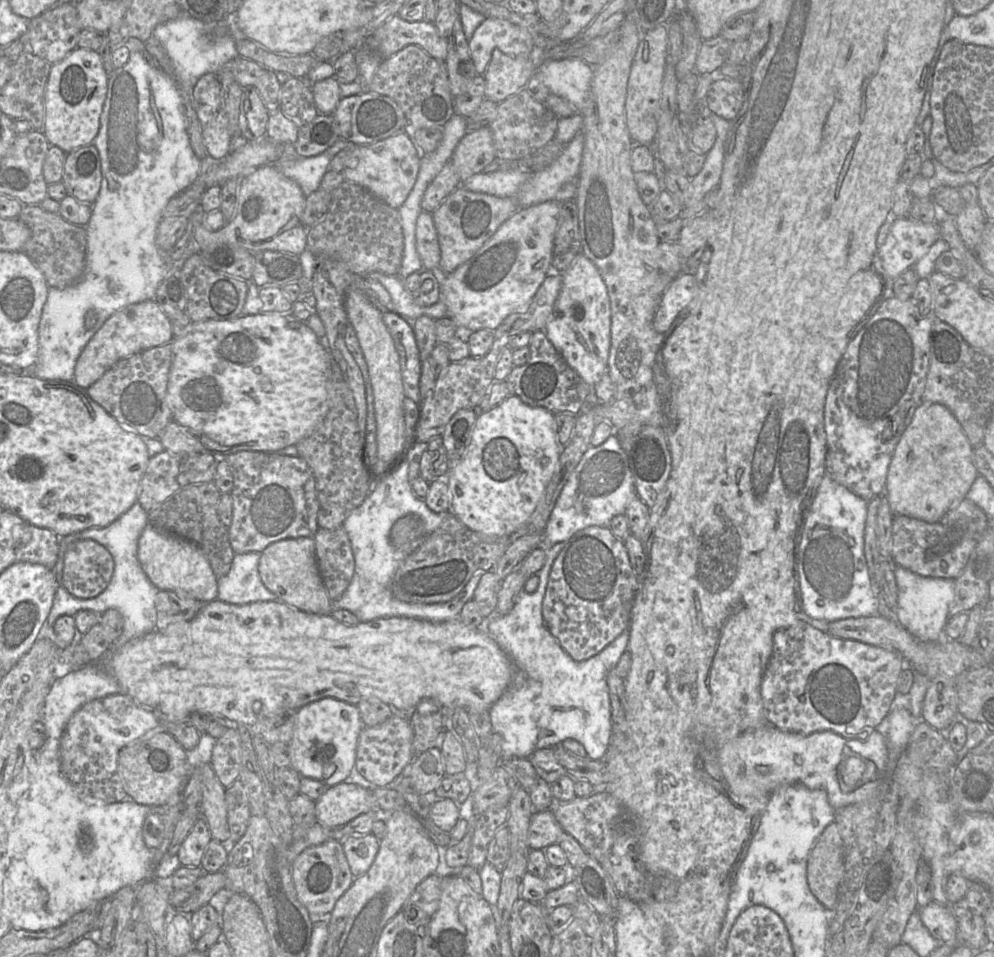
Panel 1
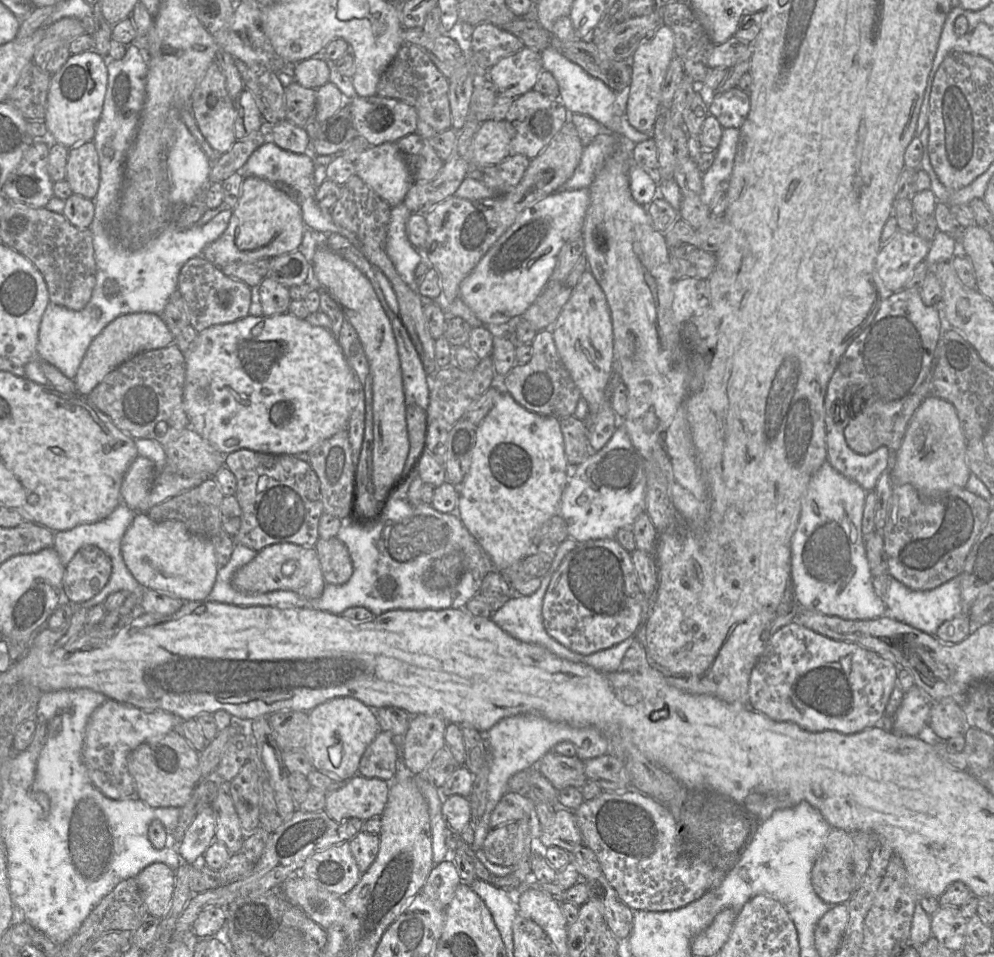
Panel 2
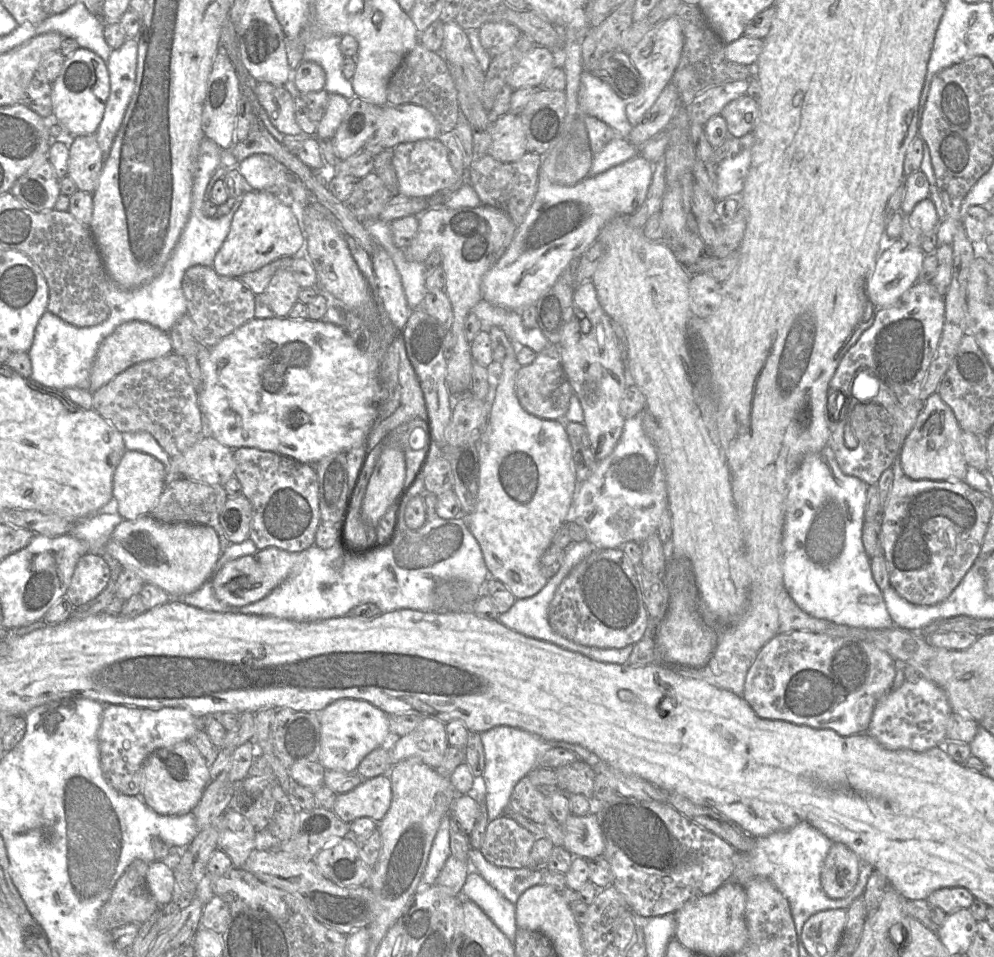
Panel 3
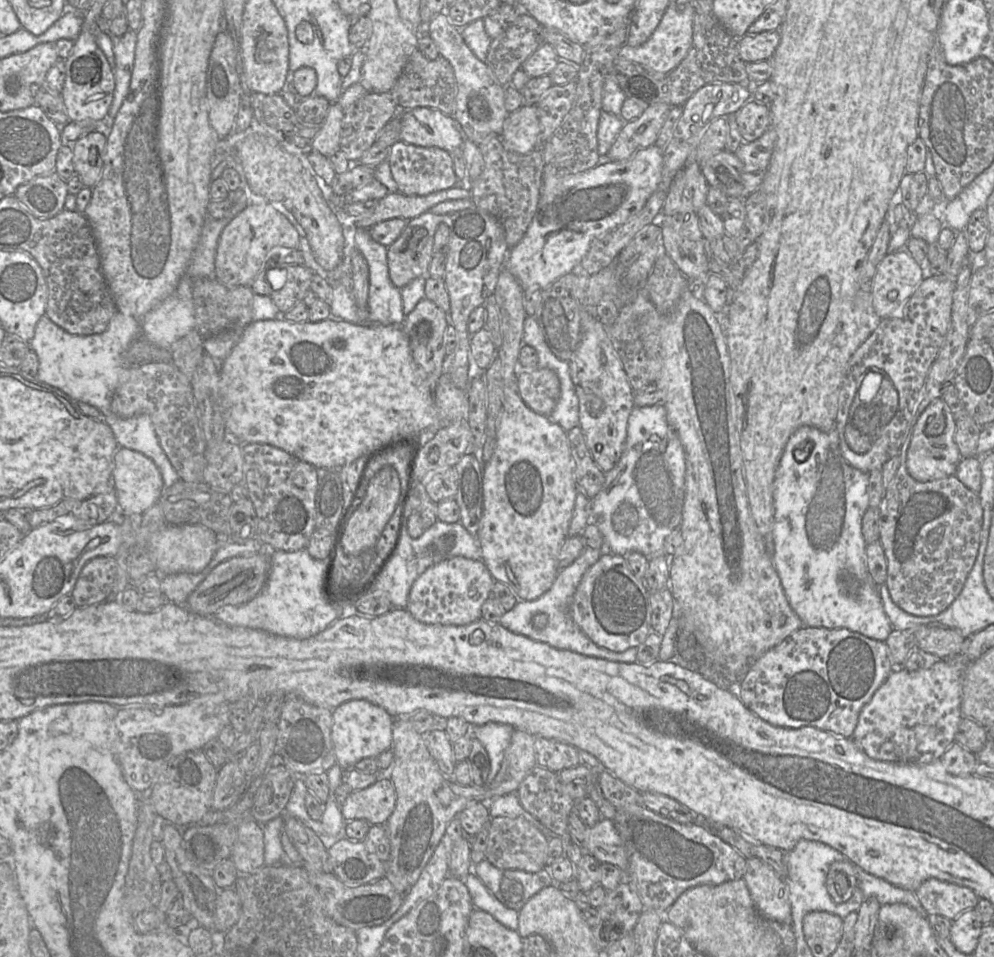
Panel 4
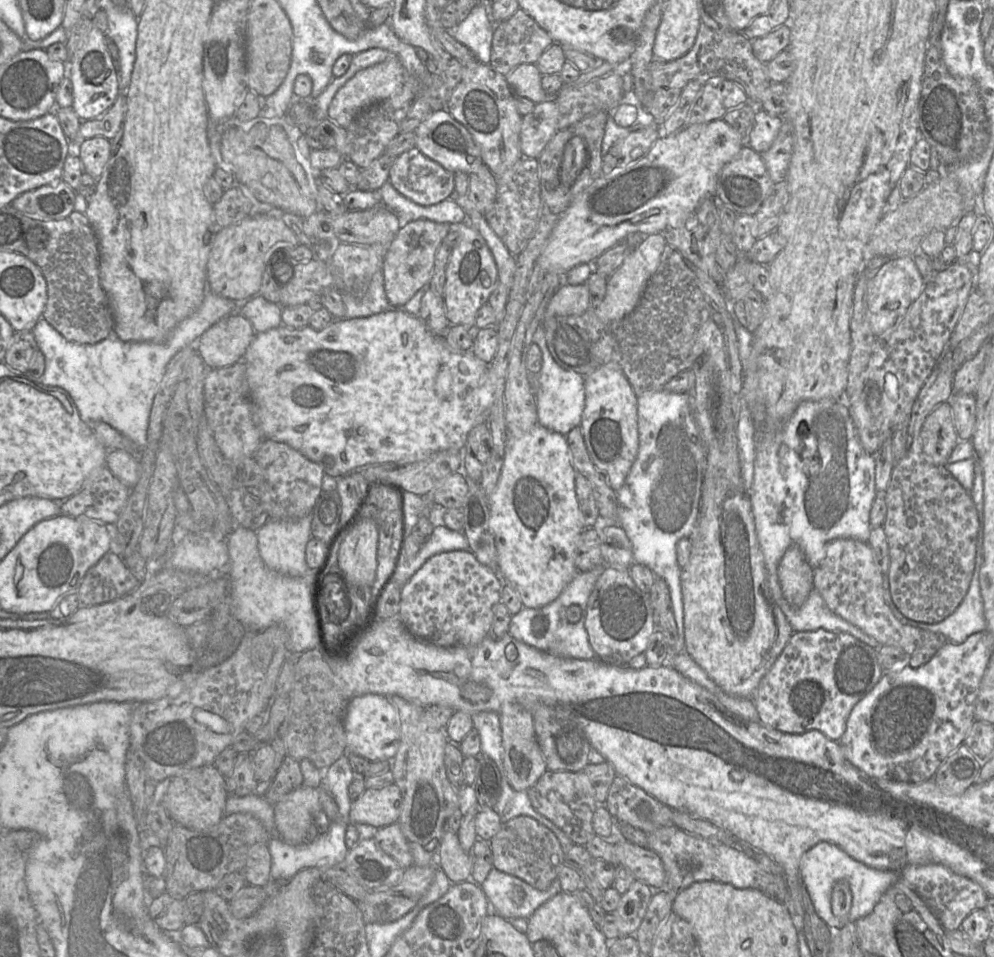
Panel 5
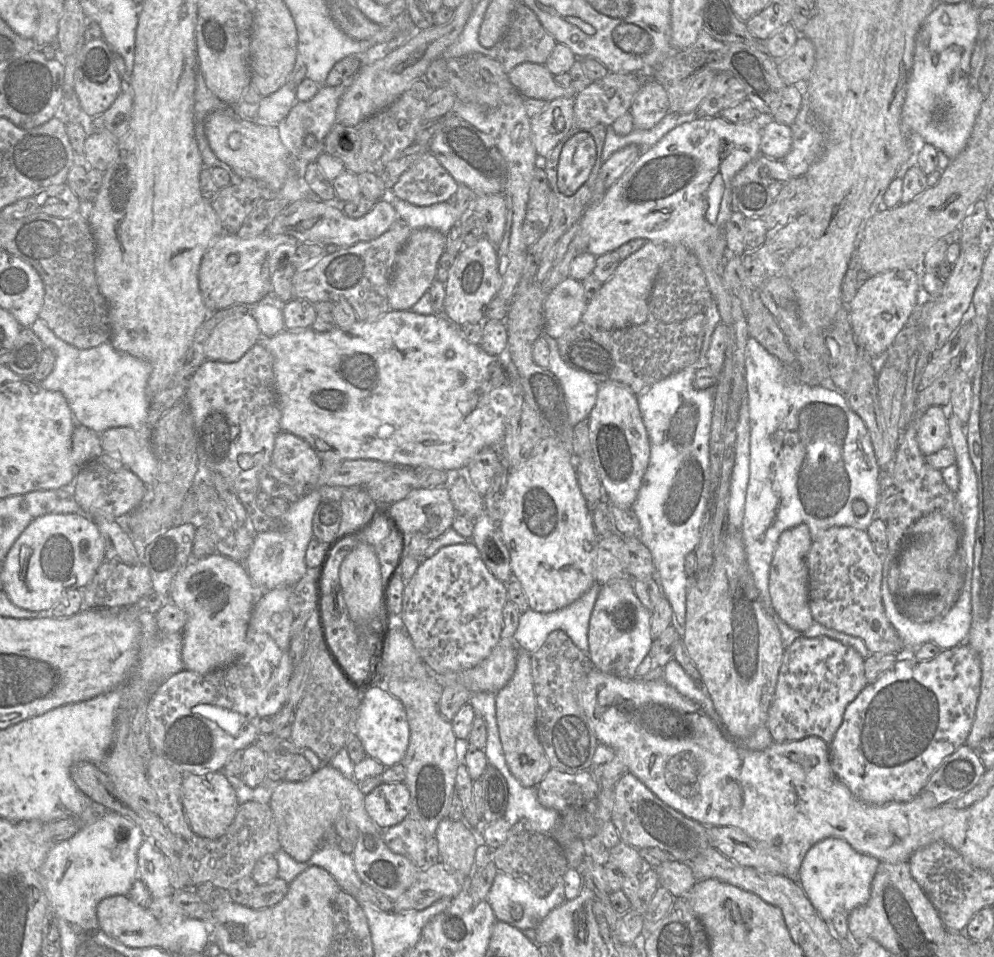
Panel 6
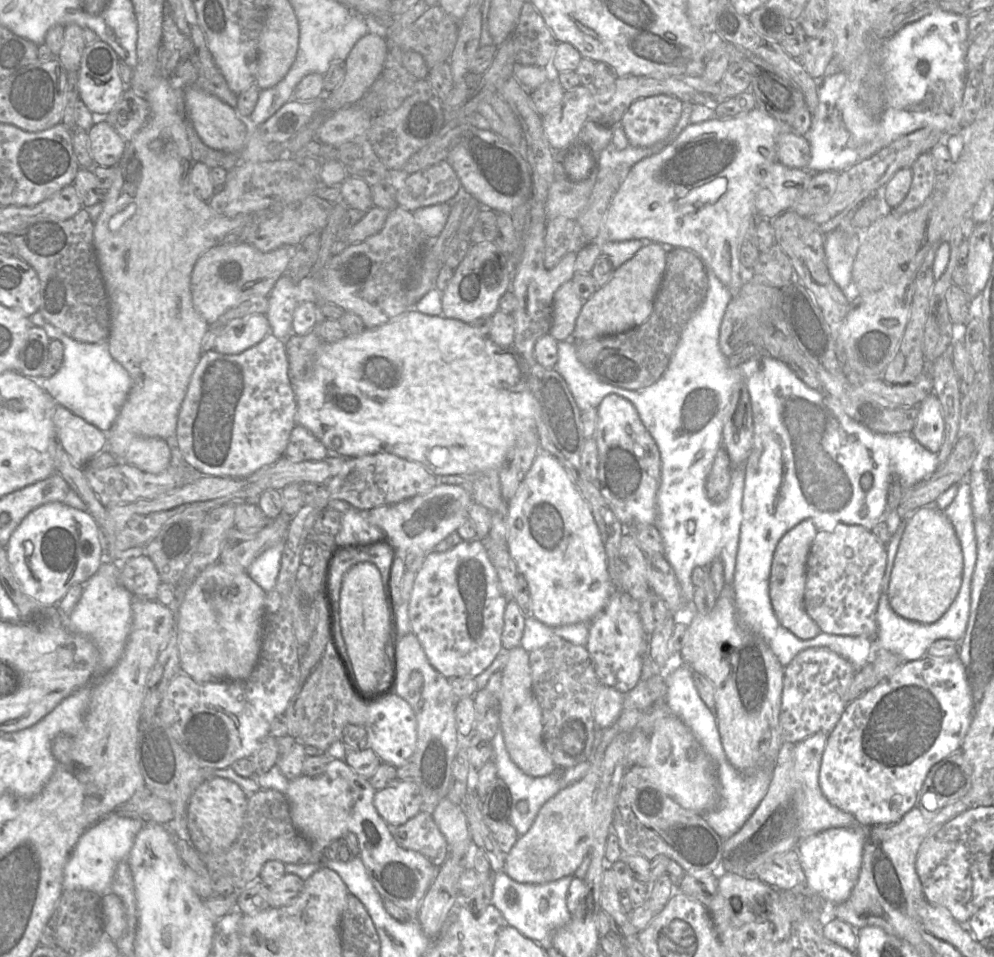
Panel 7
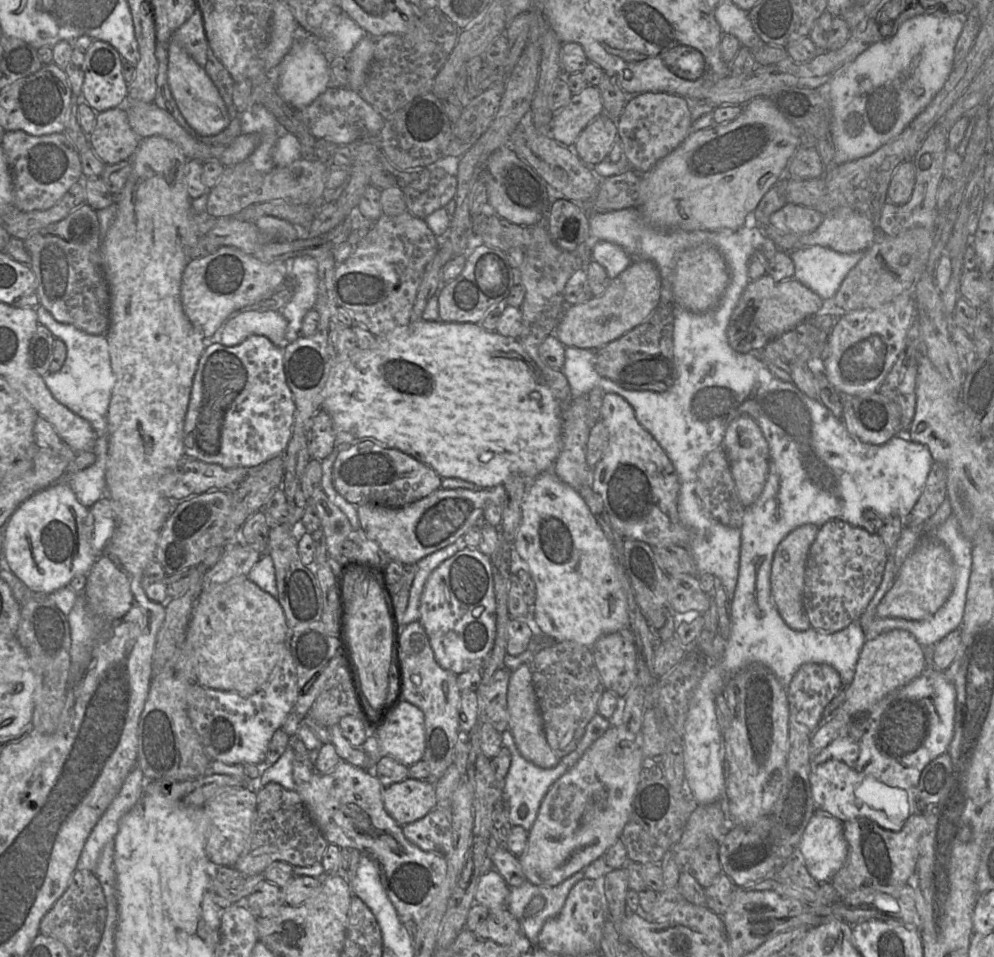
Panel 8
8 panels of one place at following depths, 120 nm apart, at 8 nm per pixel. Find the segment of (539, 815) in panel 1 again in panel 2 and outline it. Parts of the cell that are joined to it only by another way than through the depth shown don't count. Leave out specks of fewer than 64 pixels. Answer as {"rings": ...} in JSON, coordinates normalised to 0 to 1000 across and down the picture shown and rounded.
{"rings":[[[561,842],[556,860],[553,863],[545,864],[543,879],[546,887],[561,884],[572,891],[587,883],[577,847]]]}

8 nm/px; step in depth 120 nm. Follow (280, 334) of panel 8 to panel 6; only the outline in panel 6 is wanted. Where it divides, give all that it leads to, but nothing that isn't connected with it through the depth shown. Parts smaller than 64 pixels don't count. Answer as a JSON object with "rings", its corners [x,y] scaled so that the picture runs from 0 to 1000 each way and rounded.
{"rings":[[[246,327],[231,331],[213,346],[206,358],[206,374],[225,379],[237,378],[265,352],[256,331]]]}

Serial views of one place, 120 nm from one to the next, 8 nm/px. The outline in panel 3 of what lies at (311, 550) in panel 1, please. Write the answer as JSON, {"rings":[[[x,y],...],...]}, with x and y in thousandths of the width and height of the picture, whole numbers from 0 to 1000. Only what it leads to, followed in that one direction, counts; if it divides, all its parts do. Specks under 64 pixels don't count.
{"rings":[[[271,572],[230,586],[213,606],[215,622],[219,627],[232,633],[246,633],[263,627],[291,602],[299,587],[300,578]]]}

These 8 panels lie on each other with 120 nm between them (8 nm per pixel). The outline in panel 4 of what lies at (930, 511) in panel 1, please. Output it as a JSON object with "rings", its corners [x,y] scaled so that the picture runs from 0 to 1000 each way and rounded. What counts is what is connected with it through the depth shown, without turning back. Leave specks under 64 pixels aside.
{"rings":[[[948,416],[940,417],[918,447],[912,470],[912,492],[918,499],[926,504],[948,501],[961,496],[967,480],[961,462],[961,437]]]}

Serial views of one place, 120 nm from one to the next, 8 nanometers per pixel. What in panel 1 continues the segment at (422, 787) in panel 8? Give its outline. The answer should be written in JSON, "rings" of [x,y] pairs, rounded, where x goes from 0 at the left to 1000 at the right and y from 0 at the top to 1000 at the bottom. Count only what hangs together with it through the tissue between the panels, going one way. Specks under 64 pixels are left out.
{"rings":[[[349,816],[332,821],[317,836],[317,856],[330,865],[344,863],[362,851],[373,847],[379,847],[373,827]]]}

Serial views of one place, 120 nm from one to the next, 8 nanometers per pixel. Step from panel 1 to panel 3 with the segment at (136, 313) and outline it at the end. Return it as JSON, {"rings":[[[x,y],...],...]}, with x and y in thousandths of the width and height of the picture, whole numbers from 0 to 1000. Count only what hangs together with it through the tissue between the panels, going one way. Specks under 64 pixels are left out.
{"rings":[[[129,335],[120,340],[101,359],[92,391],[91,406],[95,411],[130,383],[148,376],[165,373],[173,369],[173,357],[168,347],[143,335]]]}

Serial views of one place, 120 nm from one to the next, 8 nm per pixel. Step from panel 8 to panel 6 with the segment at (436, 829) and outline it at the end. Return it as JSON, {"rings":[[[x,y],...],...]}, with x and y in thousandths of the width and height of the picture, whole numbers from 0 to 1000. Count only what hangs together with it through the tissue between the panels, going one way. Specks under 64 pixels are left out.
{"rings":[[[413,854],[384,865],[384,874],[392,888],[413,899],[421,908],[430,908],[443,900],[439,874],[429,871]]]}

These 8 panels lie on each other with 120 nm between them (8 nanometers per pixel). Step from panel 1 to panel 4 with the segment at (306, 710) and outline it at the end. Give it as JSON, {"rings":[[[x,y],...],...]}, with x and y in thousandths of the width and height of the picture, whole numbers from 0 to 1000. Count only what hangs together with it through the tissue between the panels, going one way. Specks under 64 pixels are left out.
{"rings":[[[351,731],[334,742],[335,775],[338,798],[345,805],[353,804],[365,792],[379,792],[385,785],[394,782],[396,749],[386,740],[369,731]]]}

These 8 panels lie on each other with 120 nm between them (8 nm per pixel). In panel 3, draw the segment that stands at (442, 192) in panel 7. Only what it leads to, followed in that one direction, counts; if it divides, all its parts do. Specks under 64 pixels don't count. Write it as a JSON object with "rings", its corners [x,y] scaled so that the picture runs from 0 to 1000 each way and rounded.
{"rings":[[[442,145],[402,149],[394,156],[393,170],[399,183],[398,202],[409,206],[431,207],[454,196],[462,189],[453,171],[450,156]]]}

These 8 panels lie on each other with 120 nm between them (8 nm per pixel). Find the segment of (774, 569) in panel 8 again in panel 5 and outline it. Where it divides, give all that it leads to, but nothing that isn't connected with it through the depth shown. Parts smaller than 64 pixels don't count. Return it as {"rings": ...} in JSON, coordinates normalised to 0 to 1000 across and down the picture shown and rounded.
{"rings":[[[803,569],[790,576],[782,602],[789,626],[799,634],[806,634],[818,615],[818,596]]]}

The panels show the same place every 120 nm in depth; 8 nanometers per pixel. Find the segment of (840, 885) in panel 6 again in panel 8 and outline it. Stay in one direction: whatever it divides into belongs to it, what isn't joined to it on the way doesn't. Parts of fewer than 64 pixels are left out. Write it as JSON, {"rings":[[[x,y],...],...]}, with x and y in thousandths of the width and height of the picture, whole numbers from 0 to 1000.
{"rings":[[[822,847],[808,869],[803,891],[813,912],[823,923],[836,921],[853,892],[848,859],[831,848]]]}

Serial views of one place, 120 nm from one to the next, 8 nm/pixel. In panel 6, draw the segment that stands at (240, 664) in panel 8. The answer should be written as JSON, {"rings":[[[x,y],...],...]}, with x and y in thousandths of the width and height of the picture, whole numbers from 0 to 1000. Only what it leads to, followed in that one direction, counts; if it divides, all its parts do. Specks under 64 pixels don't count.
{"rings":[[[216,578],[214,580],[205,582],[200,585],[192,585],[181,598],[179,598],[173,609],[172,629],[176,631],[178,634],[180,634],[182,637],[184,637],[188,645],[186,655],[183,659],[184,664],[183,691],[185,698],[193,702],[204,704],[227,697],[236,692],[240,687],[242,687],[247,677],[247,660],[249,657],[255,636],[257,634],[259,626],[266,619],[268,618],[262,617],[254,607],[245,591],[245,588],[241,588],[236,585],[230,584],[221,578]]]}

